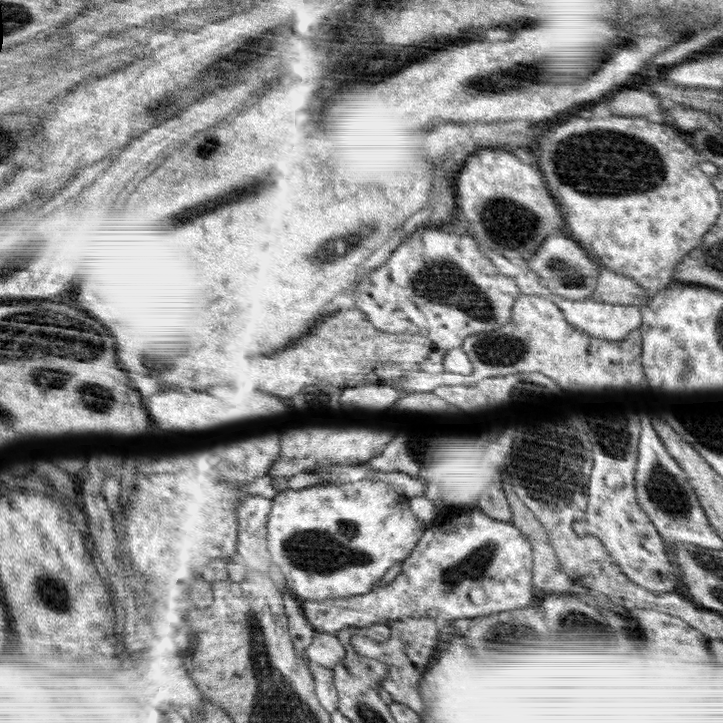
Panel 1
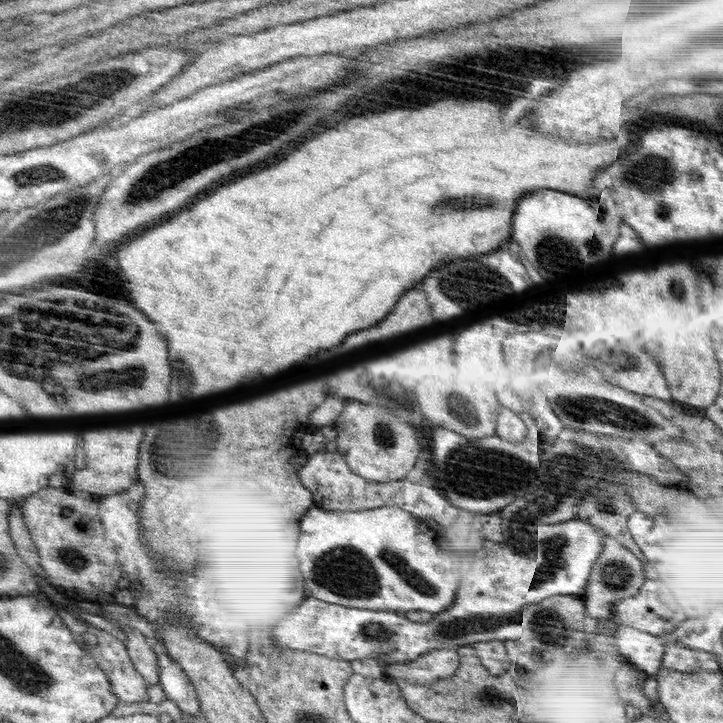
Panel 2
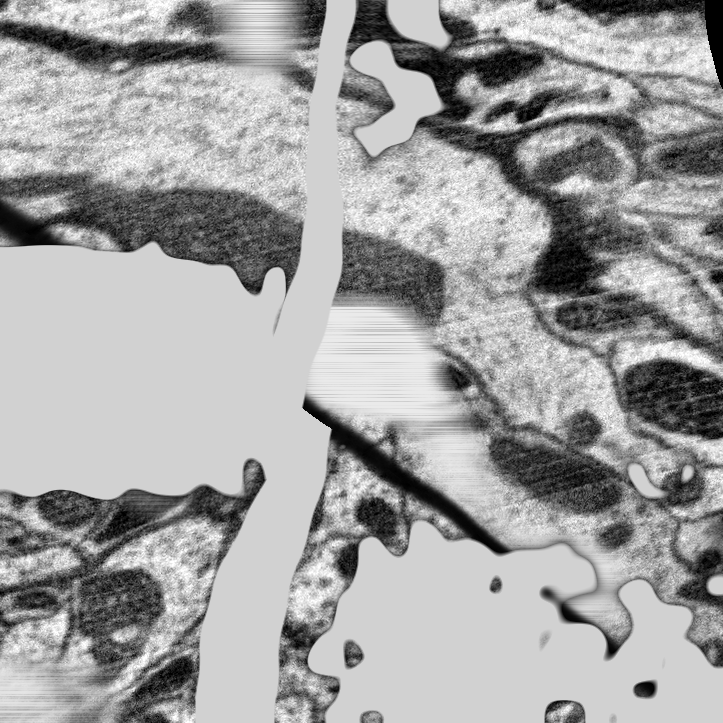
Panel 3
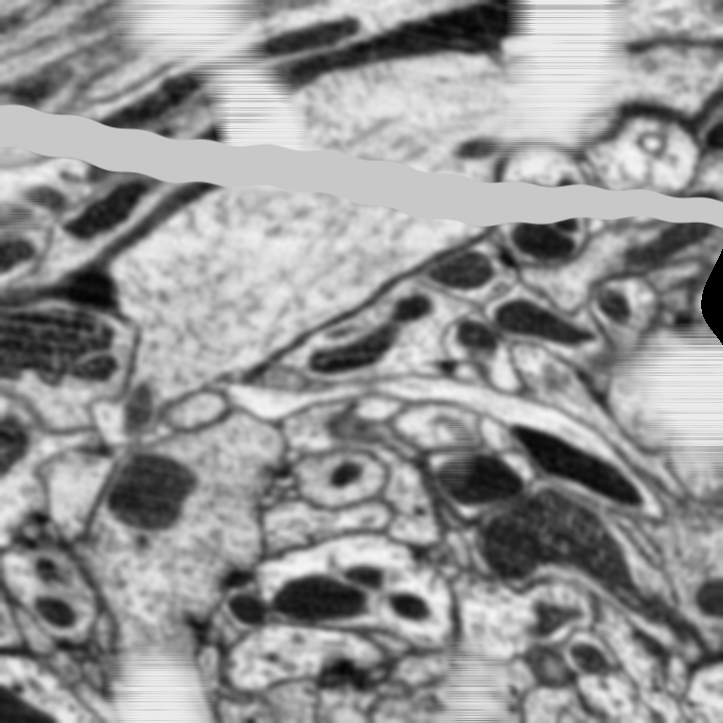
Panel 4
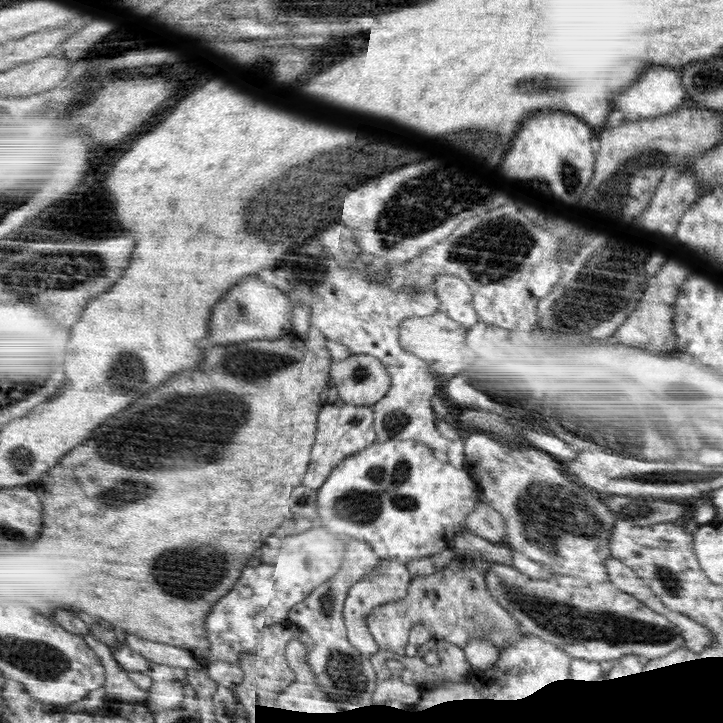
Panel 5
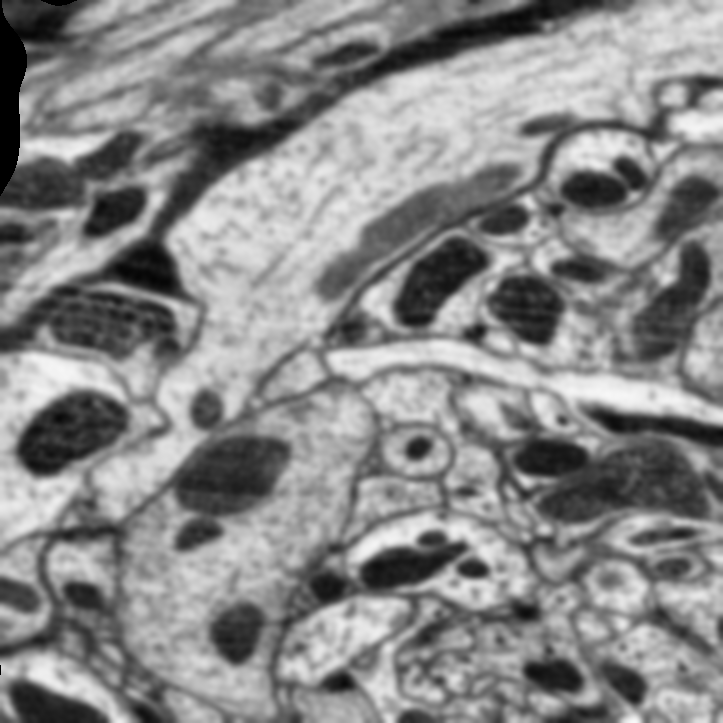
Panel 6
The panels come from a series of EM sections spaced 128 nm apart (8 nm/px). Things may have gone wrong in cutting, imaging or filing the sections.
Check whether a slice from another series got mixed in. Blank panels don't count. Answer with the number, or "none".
none

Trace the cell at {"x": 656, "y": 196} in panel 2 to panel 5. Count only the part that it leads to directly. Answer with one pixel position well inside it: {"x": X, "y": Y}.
{"x": 654, "y": 93}

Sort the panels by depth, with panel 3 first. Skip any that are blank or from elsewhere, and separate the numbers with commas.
3, 5, 6, 4, 2, 1

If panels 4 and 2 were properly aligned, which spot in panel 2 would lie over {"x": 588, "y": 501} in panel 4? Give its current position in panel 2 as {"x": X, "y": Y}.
{"x": 627, "y": 447}

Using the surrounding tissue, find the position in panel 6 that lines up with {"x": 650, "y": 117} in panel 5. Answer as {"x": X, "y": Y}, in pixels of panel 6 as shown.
{"x": 722, "y": 133}

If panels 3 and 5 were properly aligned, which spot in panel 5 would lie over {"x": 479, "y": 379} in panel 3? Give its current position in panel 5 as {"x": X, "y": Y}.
{"x": 220, "y": 317}

